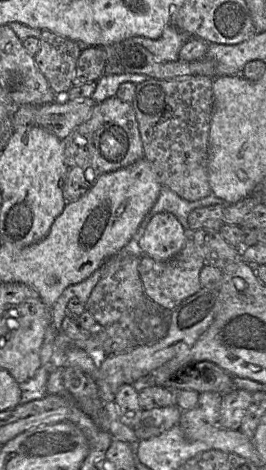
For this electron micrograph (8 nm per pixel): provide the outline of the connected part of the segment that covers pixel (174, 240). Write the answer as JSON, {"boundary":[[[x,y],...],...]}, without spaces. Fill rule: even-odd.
{"boundary":[[[171,213],[155,214],[140,239],[142,254],[156,261],[166,261],[181,251],[190,235]]]}

